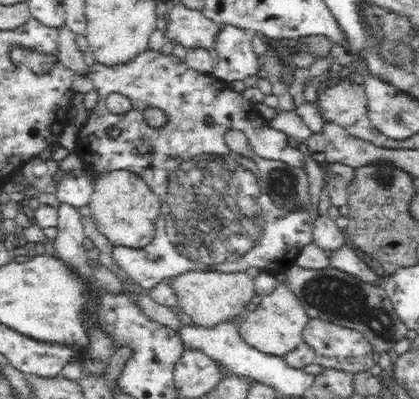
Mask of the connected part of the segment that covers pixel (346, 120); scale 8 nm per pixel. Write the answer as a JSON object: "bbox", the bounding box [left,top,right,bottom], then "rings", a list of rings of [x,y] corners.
{"bbox":[316,78,394,149],"rings":[[[345,78],[340,82],[336,82],[336,84],[322,86],[317,94],[316,108],[318,108],[324,126],[333,124],[333,126],[345,130],[349,135],[360,140],[371,142],[382,148],[392,149],[394,139],[378,132],[367,117],[367,98],[365,97],[364,85],[353,83]]]}

